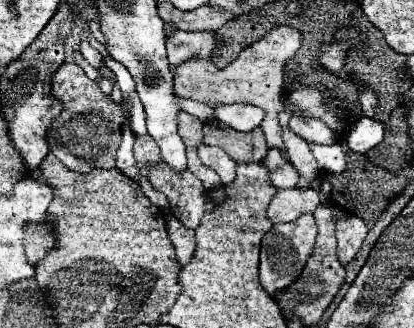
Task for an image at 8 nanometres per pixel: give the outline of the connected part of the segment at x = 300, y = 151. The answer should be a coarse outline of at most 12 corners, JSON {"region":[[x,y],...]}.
{"region":[[291,111],[279,113],[289,161],[299,173],[297,189],[311,189],[319,165],[307,143],[289,131]]}

